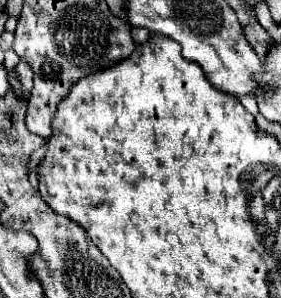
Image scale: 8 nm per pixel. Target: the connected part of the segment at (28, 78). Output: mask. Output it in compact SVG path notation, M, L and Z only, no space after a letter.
M20 59L20 63L16 65L16 75L18 75L18 79L22 81L22 85L24 85L26 89L32 89L32 79L34 79L34 73L32 73L30 65L28 65L24 59Z

